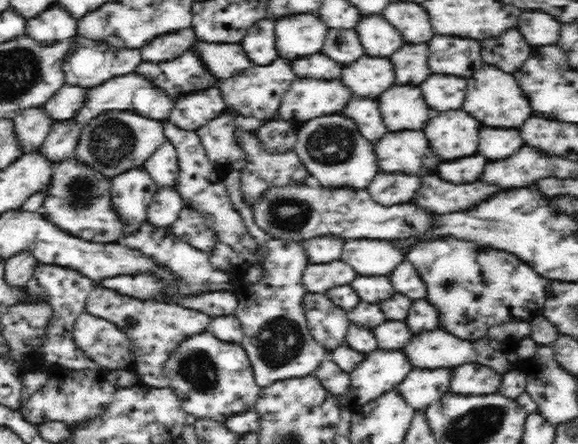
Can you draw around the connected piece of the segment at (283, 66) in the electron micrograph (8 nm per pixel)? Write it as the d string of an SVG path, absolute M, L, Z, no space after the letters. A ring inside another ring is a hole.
M278 56L271 64L253 65L241 70L237 78L227 78L219 85L223 98L226 100L228 111L238 112L243 116L254 116L263 120L271 121L280 119L278 108L282 96L290 89L291 83L298 76L292 69L292 60Z

